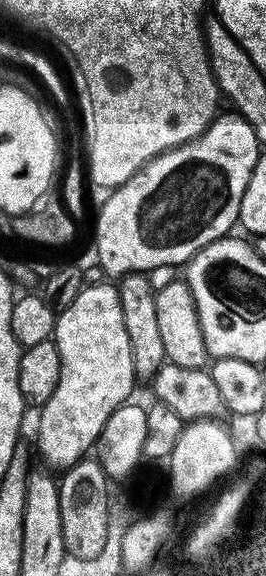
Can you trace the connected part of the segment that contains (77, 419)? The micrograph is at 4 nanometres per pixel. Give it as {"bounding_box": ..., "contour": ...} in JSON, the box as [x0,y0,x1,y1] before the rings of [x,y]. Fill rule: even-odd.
{"bounding_box":[38,285,136,472],"contour":[[[83,285],[76,300],[72,300],[72,304],[68,304],[68,308],[57,315],[52,341],[58,345],[60,352],[60,380],[56,392],[52,392],[52,400],[40,407],[39,414],[42,415],[38,418],[38,450],[47,467],[65,472],[95,449],[104,424],[108,424],[108,416],[112,416],[116,408],[127,405],[129,398],[126,397],[136,385],[132,348],[124,328],[124,312],[120,308],[117,285]]]}

